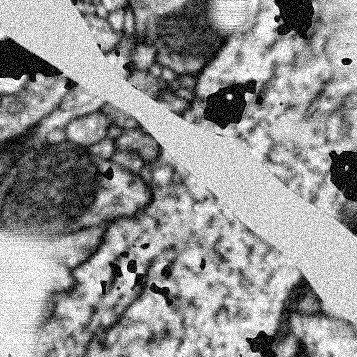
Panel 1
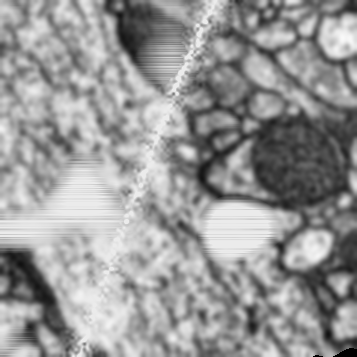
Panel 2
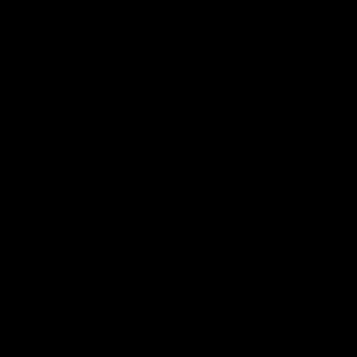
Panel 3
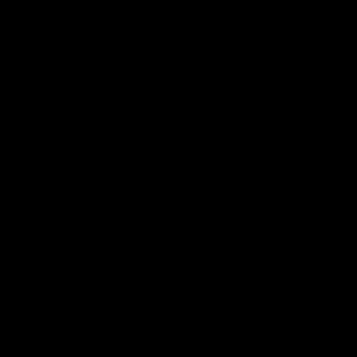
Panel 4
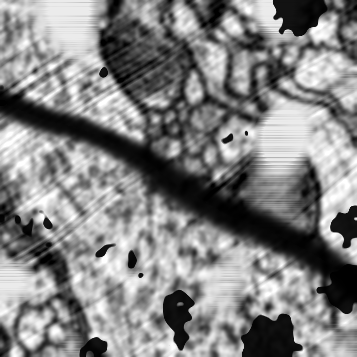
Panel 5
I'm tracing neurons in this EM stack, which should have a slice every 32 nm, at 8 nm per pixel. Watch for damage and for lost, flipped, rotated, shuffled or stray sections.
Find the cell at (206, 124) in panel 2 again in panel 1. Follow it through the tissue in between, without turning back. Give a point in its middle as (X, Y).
(148, 148)

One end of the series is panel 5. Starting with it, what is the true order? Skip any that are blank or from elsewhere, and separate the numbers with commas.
5, 1, 2

